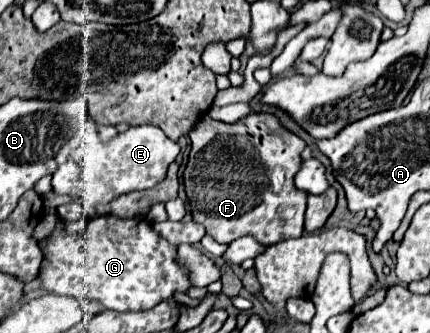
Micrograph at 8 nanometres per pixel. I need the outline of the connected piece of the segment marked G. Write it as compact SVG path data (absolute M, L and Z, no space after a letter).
M94 217L80 237L76 237L76 227L72 223L60 221L44 253L50 263L48 267L42 267L38 275L42 279L42 289L56 295L72 295L78 301L96 299L106 309L114 311L146 311L160 301L170 299L174 291L184 293L190 287L186 271L174 261L176 247L154 233L150 221L144 217Z

